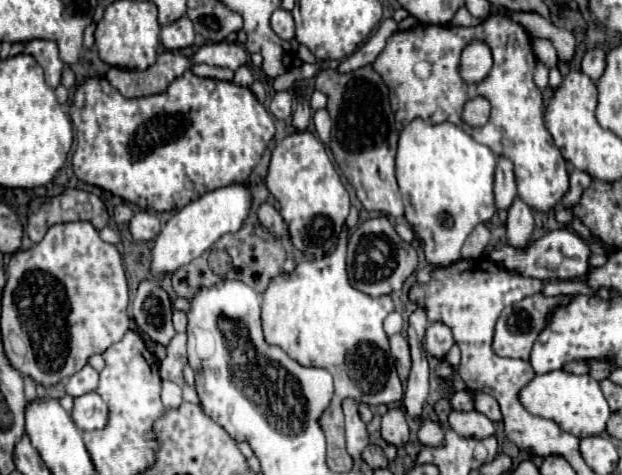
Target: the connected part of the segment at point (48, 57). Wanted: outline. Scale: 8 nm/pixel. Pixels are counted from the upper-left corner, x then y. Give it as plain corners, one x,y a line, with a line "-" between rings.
31,40
25,44
23,52
33,56
39,62
39,66
45,70
47,84
57,88
57,84
61,82
61,70
63,70
63,62
59,58
57,44
51,40

